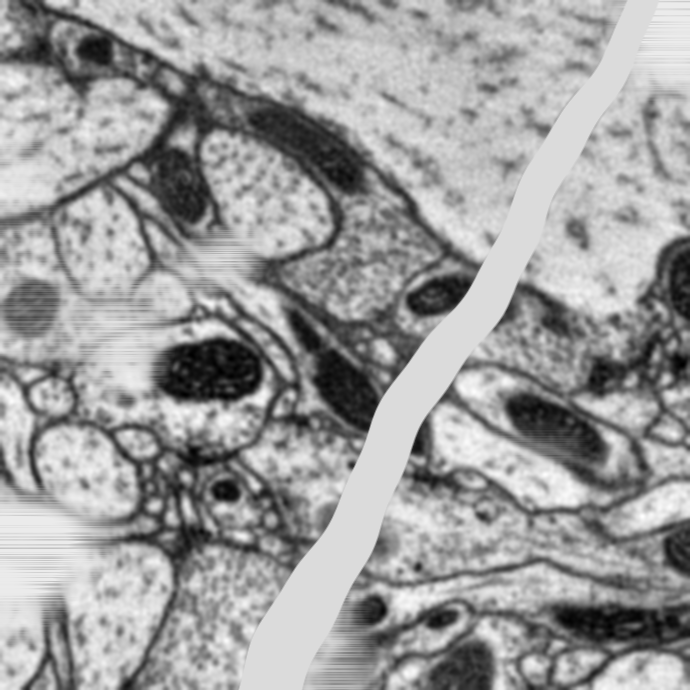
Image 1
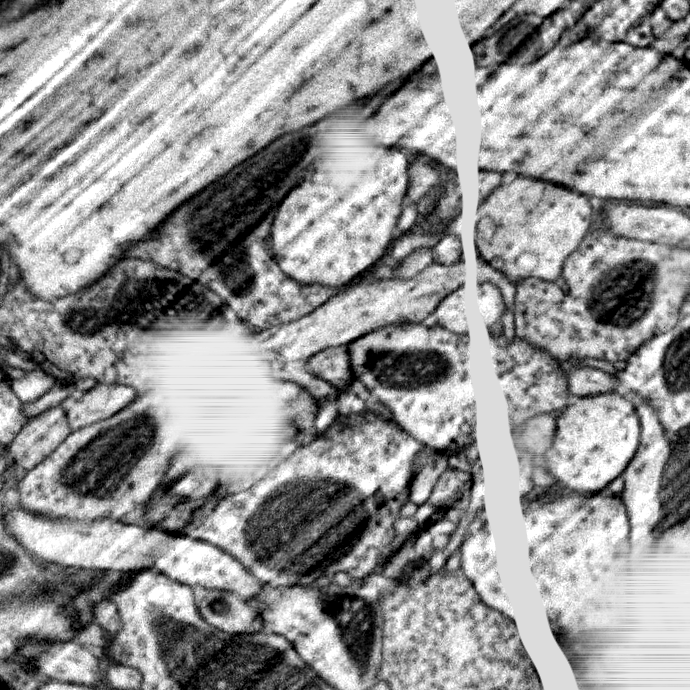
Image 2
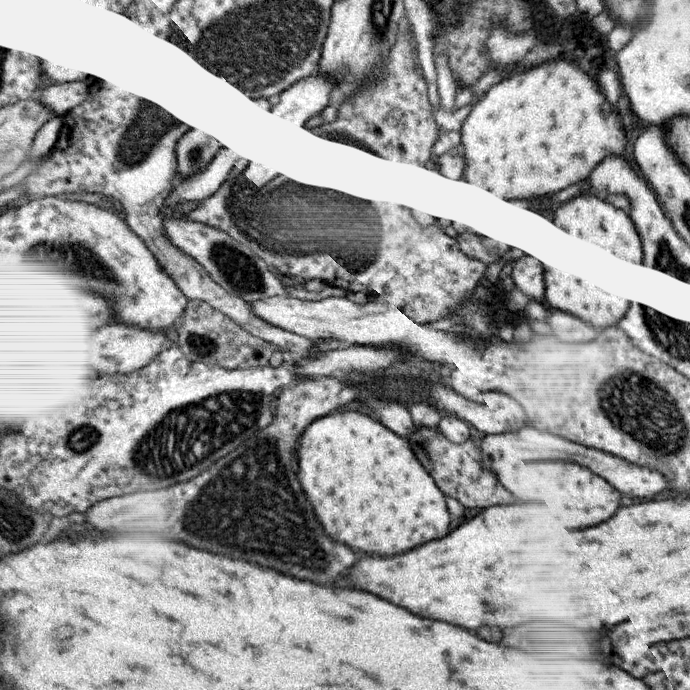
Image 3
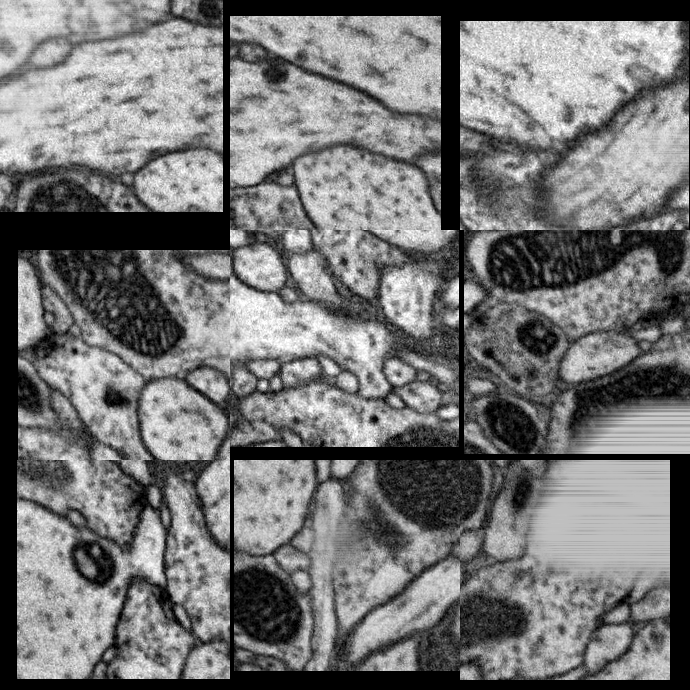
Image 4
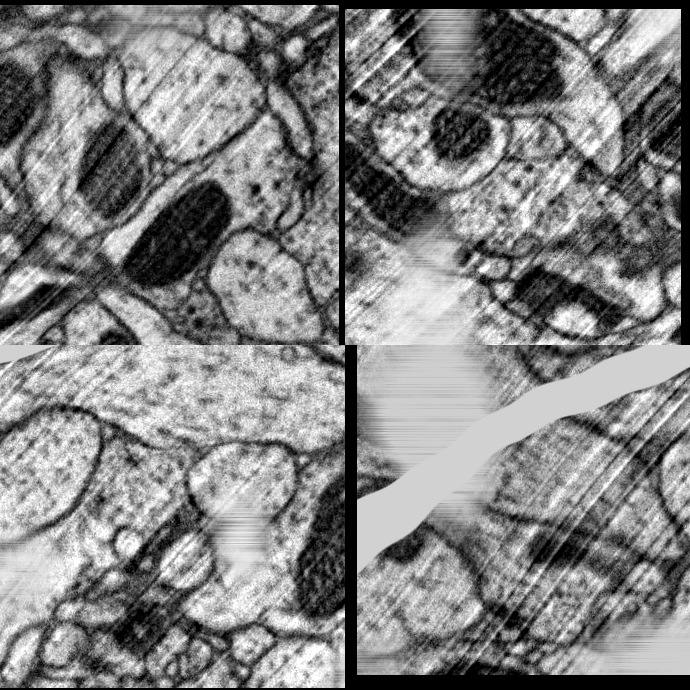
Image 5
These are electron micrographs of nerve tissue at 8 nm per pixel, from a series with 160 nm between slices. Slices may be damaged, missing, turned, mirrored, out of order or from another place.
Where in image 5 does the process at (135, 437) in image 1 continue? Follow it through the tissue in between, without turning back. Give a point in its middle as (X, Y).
(230, 32)

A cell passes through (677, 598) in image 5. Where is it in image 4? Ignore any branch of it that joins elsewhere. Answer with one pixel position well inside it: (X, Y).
(268, 220)

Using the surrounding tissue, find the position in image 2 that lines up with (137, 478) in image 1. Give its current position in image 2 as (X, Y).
(532, 465)

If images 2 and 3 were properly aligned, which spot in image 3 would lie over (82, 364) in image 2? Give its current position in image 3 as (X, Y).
(88, 398)

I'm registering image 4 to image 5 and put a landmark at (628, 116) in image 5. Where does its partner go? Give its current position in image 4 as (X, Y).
(492, 472)

